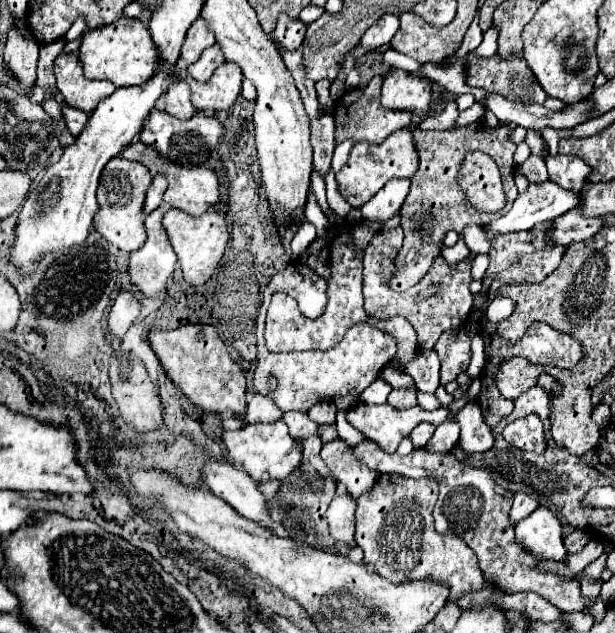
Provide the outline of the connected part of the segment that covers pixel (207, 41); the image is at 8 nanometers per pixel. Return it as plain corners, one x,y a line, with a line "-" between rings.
199,17
187,31
187,37
185,37
185,43
181,47
181,57
191,65
199,59
199,55
211,47
215,43
211,31
207,29
207,23

